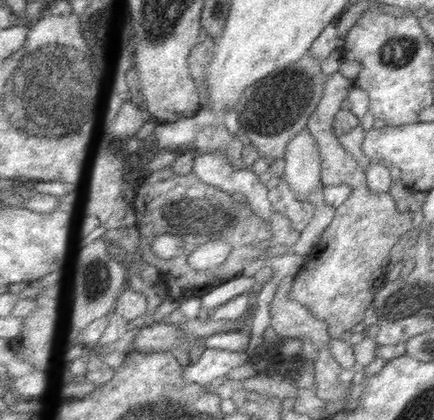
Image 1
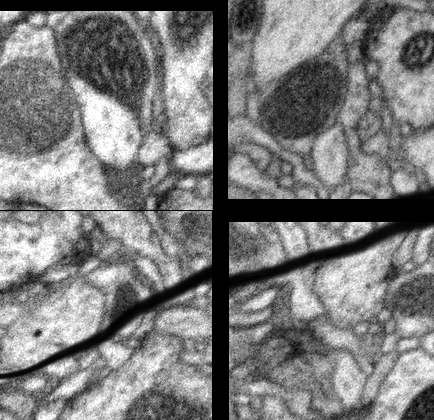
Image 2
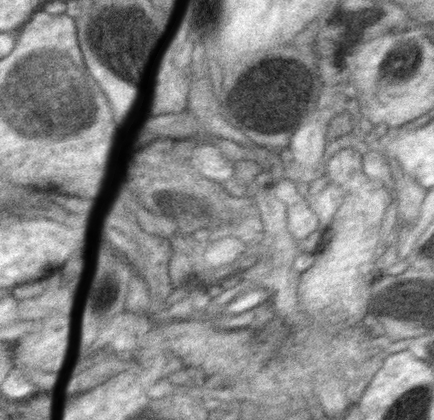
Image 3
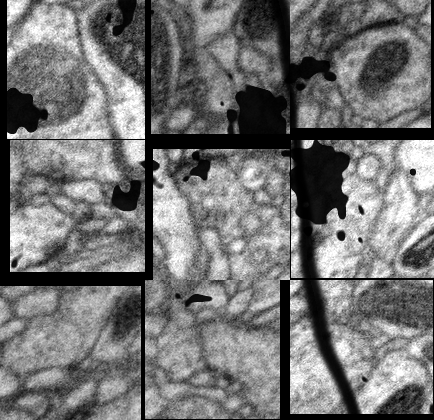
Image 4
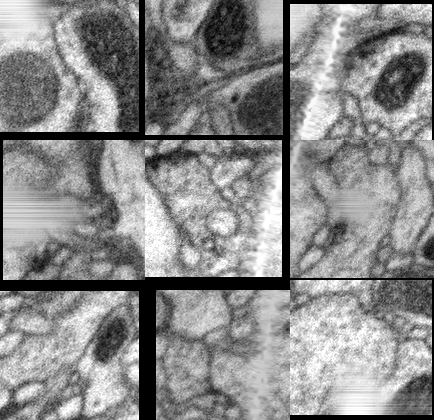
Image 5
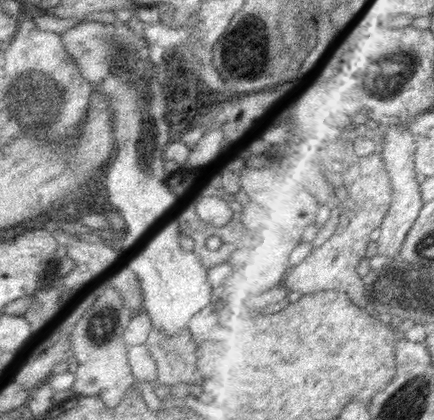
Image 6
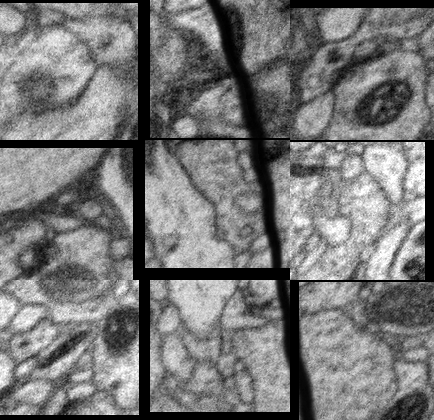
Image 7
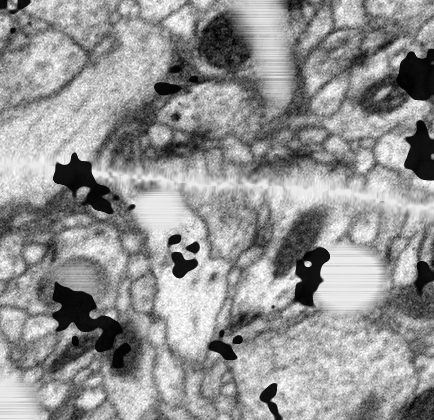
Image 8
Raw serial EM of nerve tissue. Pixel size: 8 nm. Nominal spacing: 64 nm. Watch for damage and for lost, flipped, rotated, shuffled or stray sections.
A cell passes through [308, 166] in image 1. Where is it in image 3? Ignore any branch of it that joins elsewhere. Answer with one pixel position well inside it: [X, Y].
[308, 148]

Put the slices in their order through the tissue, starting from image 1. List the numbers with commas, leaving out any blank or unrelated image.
1, 2, 3, 4, 5, 6, 7, 8

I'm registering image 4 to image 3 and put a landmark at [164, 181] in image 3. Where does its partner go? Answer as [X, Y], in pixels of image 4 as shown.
[214, 196]

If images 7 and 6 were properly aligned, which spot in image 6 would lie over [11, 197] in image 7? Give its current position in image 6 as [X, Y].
[20, 206]

